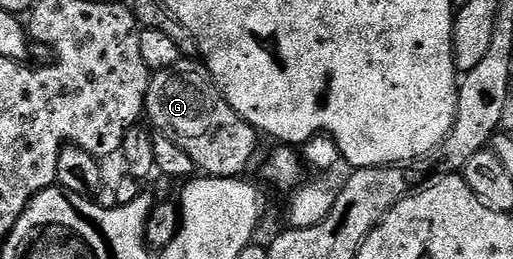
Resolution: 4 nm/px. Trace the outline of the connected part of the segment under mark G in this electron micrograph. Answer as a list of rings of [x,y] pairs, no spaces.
[[[197,59],[176,61],[170,69],[158,69],[150,76],[149,90],[145,96],[144,116],[147,121],[149,117],[148,124],[160,136],[173,141],[191,157],[202,174],[210,177],[240,178],[244,174],[241,172],[252,163],[253,156],[257,153],[257,140],[259,140],[257,130],[232,109],[217,88],[217,82],[209,76],[209,70]]]

